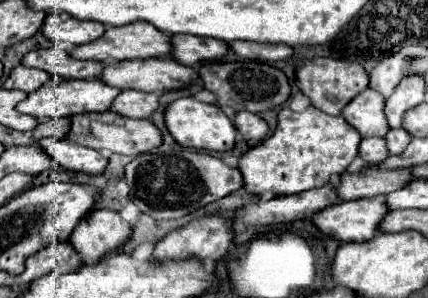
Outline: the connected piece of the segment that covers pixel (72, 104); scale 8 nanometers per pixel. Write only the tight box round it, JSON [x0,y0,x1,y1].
[18,78,120,118]

